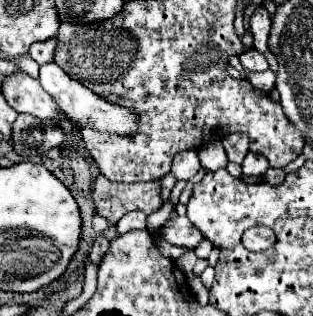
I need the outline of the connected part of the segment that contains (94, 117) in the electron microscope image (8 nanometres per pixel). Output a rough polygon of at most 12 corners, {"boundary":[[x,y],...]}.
{"boundary":[[56,63],[40,85],[80,125],[132,133],[136,117],[108,105]]}

